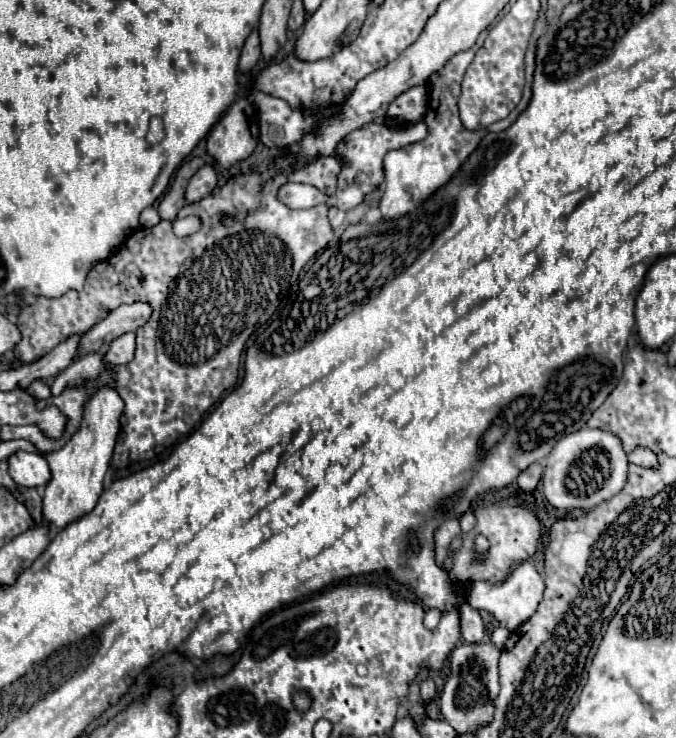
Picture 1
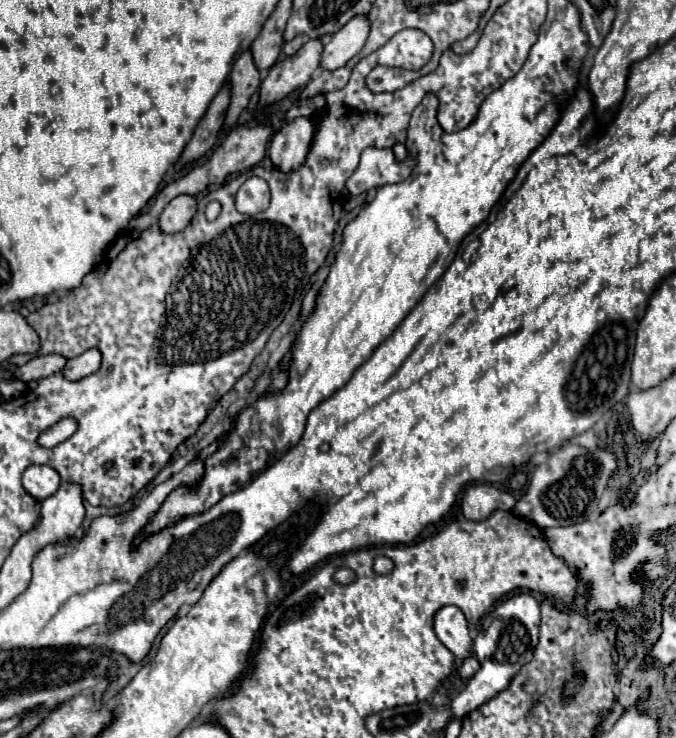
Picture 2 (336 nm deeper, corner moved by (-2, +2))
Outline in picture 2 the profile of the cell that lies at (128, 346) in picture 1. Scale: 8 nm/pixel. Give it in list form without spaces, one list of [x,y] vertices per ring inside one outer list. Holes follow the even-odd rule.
[[[92,347],[88,351],[84,351],[82,355],[78,355],[74,359],[68,359],[62,373],[70,381],[78,381],[78,379],[84,379],[84,377],[96,373],[100,369],[100,365],[102,365],[102,353]]]

